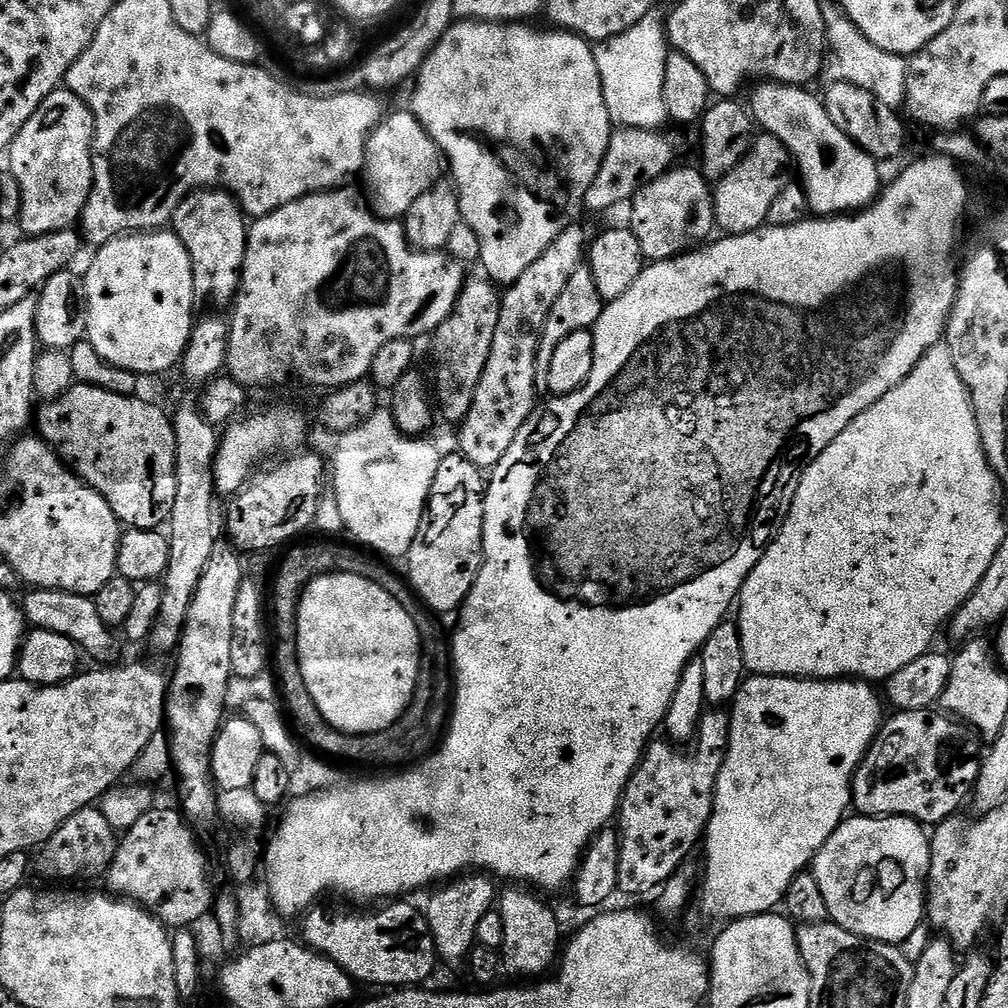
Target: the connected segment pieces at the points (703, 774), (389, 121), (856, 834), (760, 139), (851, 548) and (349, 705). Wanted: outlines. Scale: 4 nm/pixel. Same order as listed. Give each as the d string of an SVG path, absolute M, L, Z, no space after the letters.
M708 710L700 718L700 726L696 730L694 739L687 746L677 746L675 743L669 742L667 739L660 740L656 738L649 743L648 748L644 752L644 759L640 765L634 770L634 774L630 778L630 782L624 787L624 796L620 799L620 810L618 813L618 831L620 834L620 858L618 860L618 889L621 893L625 892L628 896L648 896L652 891L663 889L664 883L669 880L673 874L679 872L685 867L688 855L692 851L697 851L698 845L703 841L704 832L708 828L708 823L712 817L712 807L714 806L714 798L716 797L716 779L724 765L724 759L728 756L728 739L730 738L730 730L732 722L729 713L724 710Z
M412 111L385 115L369 136L364 151L366 172L372 175L372 192L376 195L375 211L384 218L407 216L410 206L414 206L426 190L441 183L440 160L442 164L440 147Z
M856 814L837 826L835 834L824 844L824 849L816 853L810 871L818 886L822 886L822 898L826 898L831 923L841 924L847 932L853 932L865 940L881 940L883 944L900 946L906 938L910 938L910 934L914 934L916 928L921 927L925 919L926 885L931 861L932 845L925 825L909 816Z
M760 134L752 141L752 147L748 153L738 162L738 166L734 166L734 170L730 170L730 174L726 174L715 185L714 199L716 202L716 222L719 231L724 234L741 236L747 232L755 232L765 227L768 215L770 214L770 206L774 206L774 198L778 198L778 194L782 194L782 190L790 182L790 176L794 168L792 155L788 153L786 145L778 139L777 136Z
M947 343L935 344L918 362L918 366L890 394L882 394L874 406L862 410L822 454L807 465L800 479L794 502L788 515L784 517L775 533L774 539L764 549L764 557L754 566L746 578L744 588L738 597L740 617L740 637L744 667L757 676L794 676L806 680L847 680L855 678L865 682L887 681L888 677L898 674L902 666L910 666L927 652L933 651L936 635L940 627L947 625L952 616L970 598L970 594L982 582L990 562L998 554L1006 538L1004 532L1004 496L1006 490L996 477L996 471L984 453L980 441L980 431L976 415L972 409L972 397L954 366Z
M329 572L327 576L317 576L316 579L307 581L303 588L304 593L301 594L300 604L298 603L296 608L294 625L296 630L296 653L300 659L304 685L310 694L310 698L314 698L321 718L327 724L331 724L333 728L338 729L339 732L346 732L354 736L371 736L378 732L384 732L404 715L404 711L412 703L412 697L416 695L416 683L420 677L422 645L420 643L420 631L416 628L414 618L382 586L349 572Z

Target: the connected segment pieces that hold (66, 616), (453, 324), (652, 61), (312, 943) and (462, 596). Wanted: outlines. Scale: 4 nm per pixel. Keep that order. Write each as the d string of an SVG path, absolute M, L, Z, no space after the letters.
M33 589L29 593L25 600L22 600L22 611L25 621L31 627L50 630L52 633L70 638L87 659L89 657L97 663L95 665L112 666L121 659L120 646L115 638L117 635L102 622L95 601L91 597L48 589Z
M487 278L481 280L465 279L451 314L436 328L432 340L432 364L436 367L436 396L440 399L440 412L453 426L459 425L474 402L474 390L486 370L486 358L490 358L490 346L494 342L494 330L498 330L502 292Z
M656 10L648 12L646 18L630 26L630 30L603 41L595 49L598 74L602 78L602 94L613 125L660 130L669 123L662 86L666 78L666 58L670 45L665 17L658 13Z
M388 902L377 912L347 912L344 908L320 908L316 906L303 917L304 936L303 943L321 952L324 956L330 957L346 974L350 974L353 980L364 984L381 984L384 990L403 990L427 985L428 979L436 972L438 957L434 938L430 934L428 917L423 911L420 912L408 902Z
M445 455L438 466L438 474L434 474L434 486L428 495L428 507L424 513L424 520L420 524L420 533L414 538L410 546L406 563L408 572L406 579L413 592L433 613L455 613L472 593L474 582L484 564L484 493L486 480L481 469L474 466L464 456Z

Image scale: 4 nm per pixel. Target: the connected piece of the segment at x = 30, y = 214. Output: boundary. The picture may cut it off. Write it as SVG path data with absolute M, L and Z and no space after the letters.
M57 90L38 106L34 118L22 126L18 138L14 138L12 147L6 153L8 164L12 167L11 179L19 184L23 204L18 221L25 237L45 236L51 232L69 231L84 215L84 207L92 193L94 169L94 141L96 138L96 120L88 109L88 103L67 90Z

